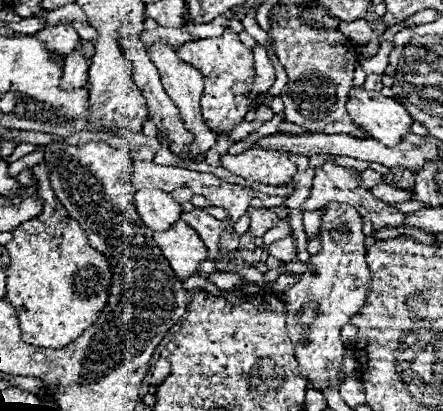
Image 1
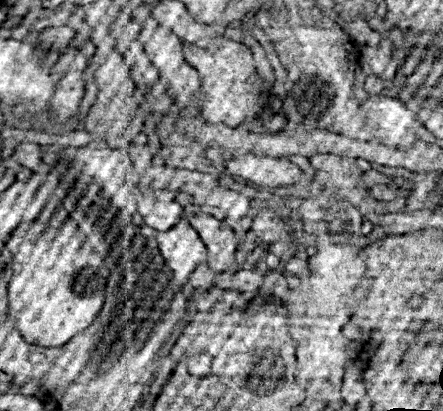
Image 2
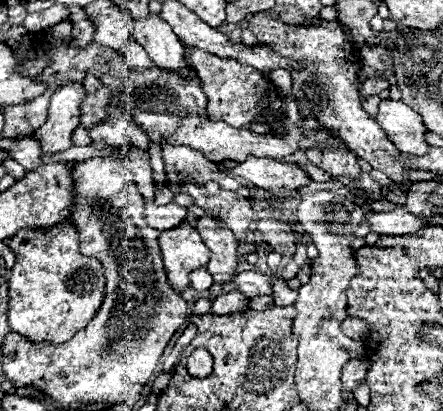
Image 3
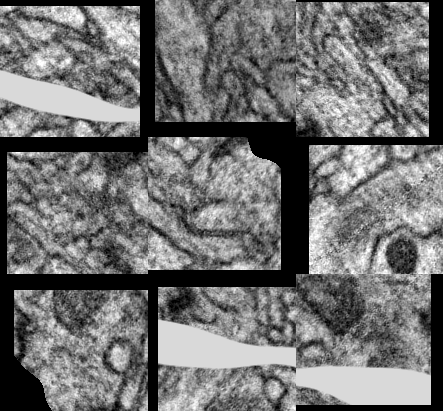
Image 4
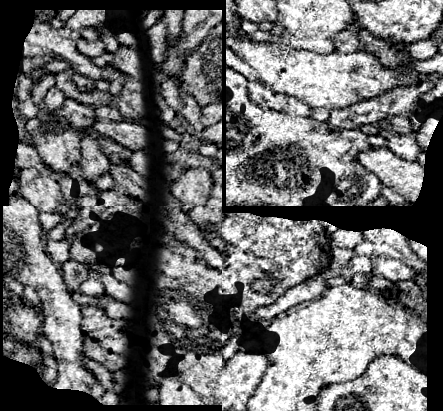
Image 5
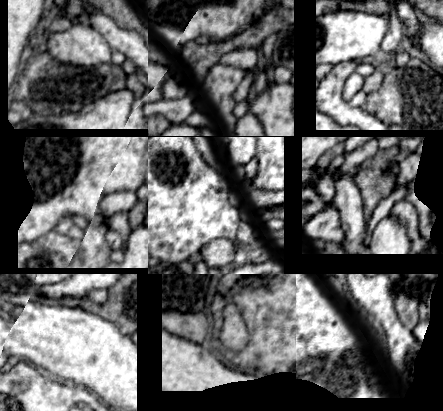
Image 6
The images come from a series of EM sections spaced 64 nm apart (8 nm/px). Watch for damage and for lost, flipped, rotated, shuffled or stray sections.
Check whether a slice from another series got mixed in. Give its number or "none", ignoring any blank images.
6

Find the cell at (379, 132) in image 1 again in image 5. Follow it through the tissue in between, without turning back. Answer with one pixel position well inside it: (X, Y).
(41, 191)

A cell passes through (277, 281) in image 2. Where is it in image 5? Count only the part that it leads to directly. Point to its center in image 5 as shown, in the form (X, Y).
(169, 87)

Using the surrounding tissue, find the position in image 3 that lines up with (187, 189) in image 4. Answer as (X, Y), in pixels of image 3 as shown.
(260, 15)

